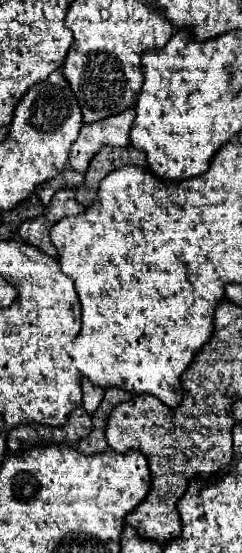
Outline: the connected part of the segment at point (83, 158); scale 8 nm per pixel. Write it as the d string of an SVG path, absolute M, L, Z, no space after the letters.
M126 109L118 115L110 115L108 119L82 125L78 139L72 143L70 149L70 167L84 173L88 169L90 159L100 151L100 147L126 147L130 143L130 125L134 117L136 111Z

